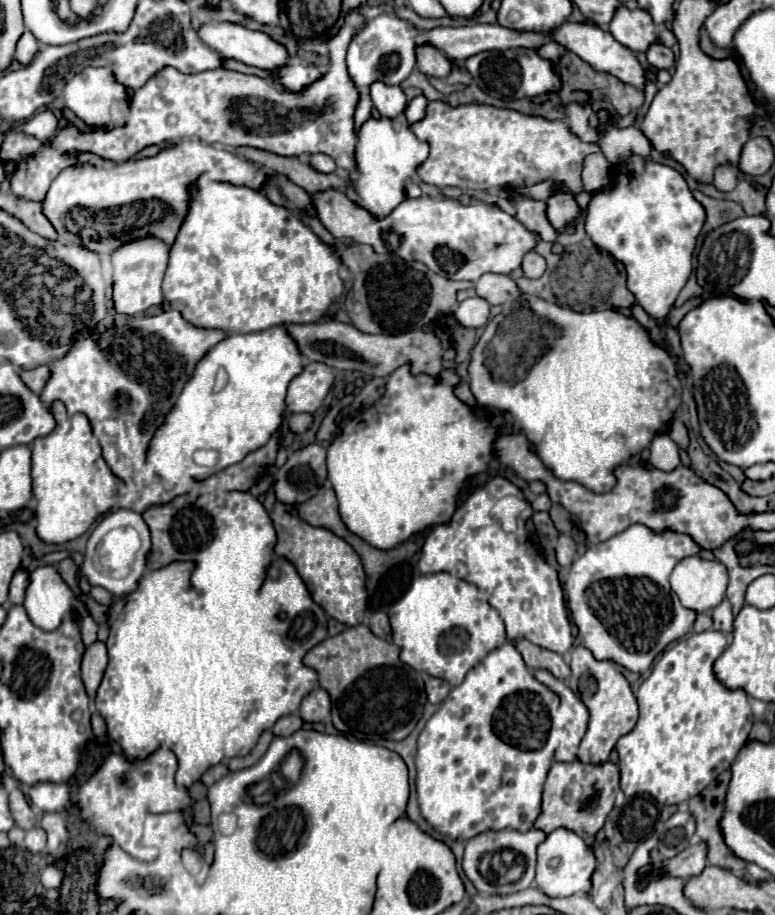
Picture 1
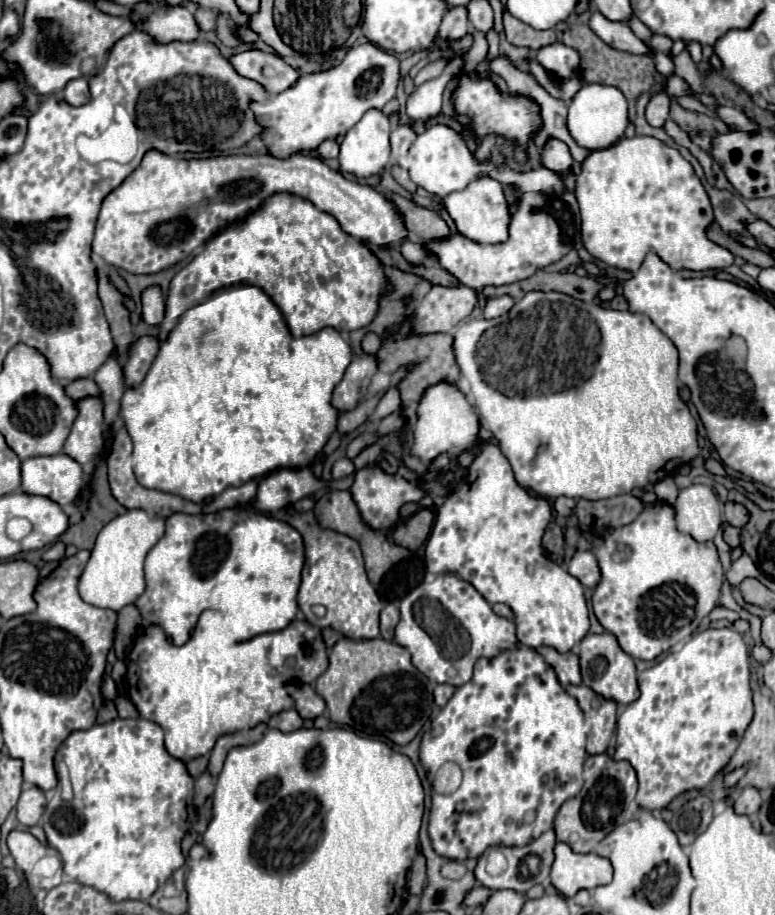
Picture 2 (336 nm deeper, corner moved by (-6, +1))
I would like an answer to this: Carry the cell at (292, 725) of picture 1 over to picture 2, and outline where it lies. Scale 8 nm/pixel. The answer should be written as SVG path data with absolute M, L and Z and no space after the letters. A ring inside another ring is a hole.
M286 710L286 712L280 712L280 714L272 716L268 726L278 728L282 732L294 732L294 730L298 730L302 726L302 718L300 718L300 714L296 710Z

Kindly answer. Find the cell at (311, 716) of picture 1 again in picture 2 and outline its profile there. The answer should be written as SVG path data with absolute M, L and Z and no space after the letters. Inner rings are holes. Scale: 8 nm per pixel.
M302 684L292 692L292 698L296 702L296 710L302 718L318 718L326 712L326 702L322 700L322 696L316 694L314 686L310 684Z

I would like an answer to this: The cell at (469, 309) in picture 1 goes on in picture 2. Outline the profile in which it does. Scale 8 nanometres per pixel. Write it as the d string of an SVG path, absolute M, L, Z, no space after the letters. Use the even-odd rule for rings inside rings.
M500 296L500 298L490 298L484 308L484 318L498 318L506 314L514 306L514 300L510 296Z

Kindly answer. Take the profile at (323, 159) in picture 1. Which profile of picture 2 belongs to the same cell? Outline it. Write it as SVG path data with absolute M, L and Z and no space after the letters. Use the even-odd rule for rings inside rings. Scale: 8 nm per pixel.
M324 140L316 150L322 158L336 158L340 152L340 146L336 144L336 140Z

